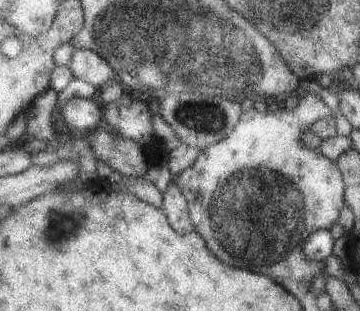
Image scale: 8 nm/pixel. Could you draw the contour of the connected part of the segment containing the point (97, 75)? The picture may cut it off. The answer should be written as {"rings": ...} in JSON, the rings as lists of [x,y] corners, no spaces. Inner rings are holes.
{"rings":[[[92,49],[75,50],[68,66],[74,78],[94,83],[97,87],[108,86],[118,79],[117,70]]]}

